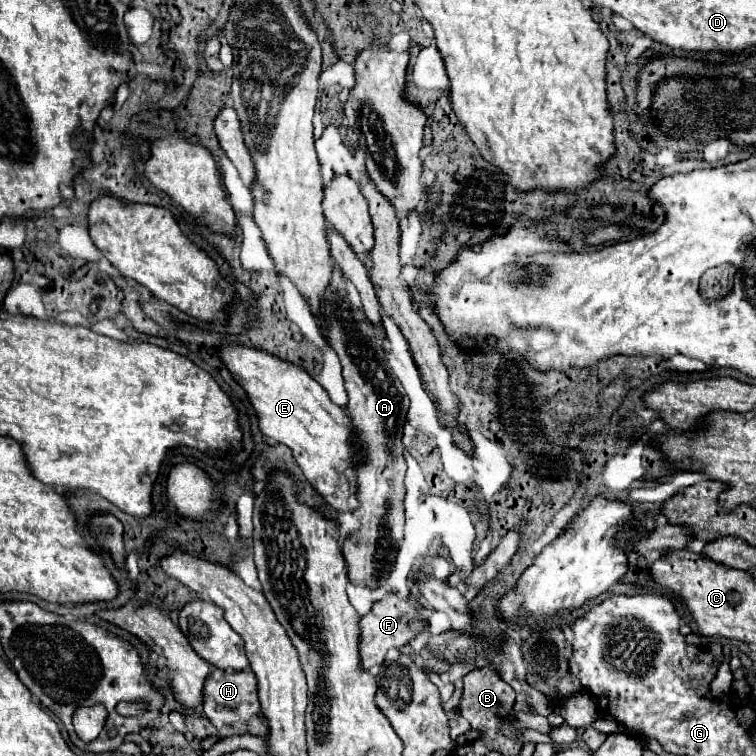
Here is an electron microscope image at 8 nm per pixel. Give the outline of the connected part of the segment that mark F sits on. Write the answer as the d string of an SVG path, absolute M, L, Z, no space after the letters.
M388 593L382 601L378 601L372 611L360 619L360 665L364 665L364 669L370 669L382 663L390 647L402 647L418 633L422 633L424 623L416 619L418 613L418 609L398 599L394 593Z

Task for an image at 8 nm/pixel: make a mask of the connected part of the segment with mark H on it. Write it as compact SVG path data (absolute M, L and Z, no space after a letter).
M214 669L204 685L204 715L212 721L212 725L222 733L222 737L232 735L256 735L266 737L268 725L266 717L260 711L256 677L250 671L220 671Z

